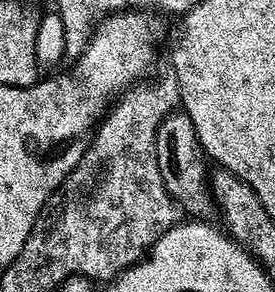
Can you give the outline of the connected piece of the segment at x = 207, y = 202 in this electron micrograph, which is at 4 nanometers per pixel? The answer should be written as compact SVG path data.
M185 111L169 113L156 131L154 146L158 156L160 179L164 179L164 187L170 192L175 206L180 207L181 212L191 218L209 218L209 213L213 214L216 206L210 196L208 168L206 169L208 161L203 154L202 145L198 142L190 116Z

